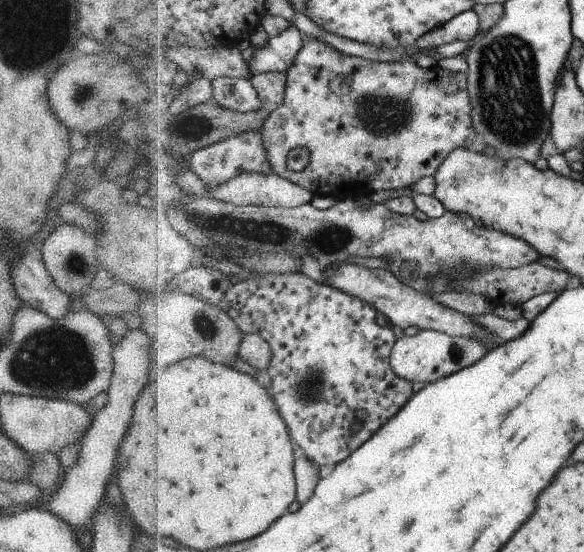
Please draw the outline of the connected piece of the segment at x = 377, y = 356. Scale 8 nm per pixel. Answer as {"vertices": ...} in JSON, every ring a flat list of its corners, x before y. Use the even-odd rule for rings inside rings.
{"vertices":[[272,274,257,276,243,282,235,282,232,289,226,294,221,306,228,311,231,317,235,318,240,331,247,335,249,333,259,333,271,345,274,352,274,361,269,370,272,378,273,392,275,401,279,407,282,417,291,429,292,437,295,442,303,449,304,453,318,466,339,465,347,457,351,457,363,445,372,441,378,432,385,425,388,425,395,418,401,409,411,400,411,382,404,381,395,373,391,366,393,349,398,343,397,335,391,327,381,327,377,323,378,309,350,295,348,292,333,288,327,285,320,285,306,274]]}

